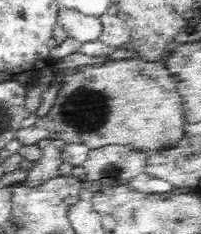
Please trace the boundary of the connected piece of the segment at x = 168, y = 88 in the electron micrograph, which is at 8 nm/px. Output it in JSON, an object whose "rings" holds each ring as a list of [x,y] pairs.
{"rings":[[[136,57],[85,65],[64,76],[62,85],[48,114],[39,117],[33,125],[16,132],[16,140],[20,146],[29,146],[42,138],[51,138],[69,144],[85,144],[90,150],[109,144],[133,146],[134,150],[153,155],[174,148],[185,136],[182,97],[162,61],[147,62]]]}

